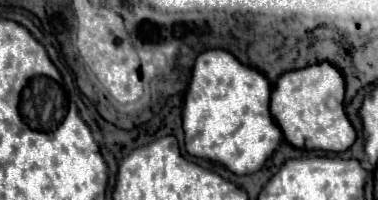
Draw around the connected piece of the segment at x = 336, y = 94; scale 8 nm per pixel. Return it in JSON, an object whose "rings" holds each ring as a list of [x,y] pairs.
{"rings":[[[328,61],[284,73],[272,91],[272,115],[286,141],[298,149],[346,151],[356,141],[356,129],[344,111],[344,89],[344,75]]]}

